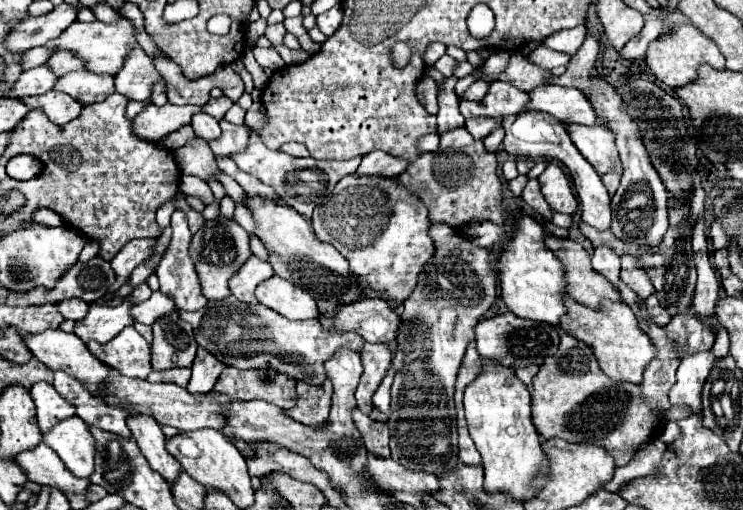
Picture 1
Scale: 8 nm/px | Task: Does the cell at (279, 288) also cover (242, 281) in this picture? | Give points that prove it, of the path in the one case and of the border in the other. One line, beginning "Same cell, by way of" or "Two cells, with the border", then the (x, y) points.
Two cells, with the border (258, 304), (258, 300), (255, 294), (257, 286), (259, 284), (262, 284), (262, 281), (270, 279), (270, 277), (273, 277), (275, 274)

